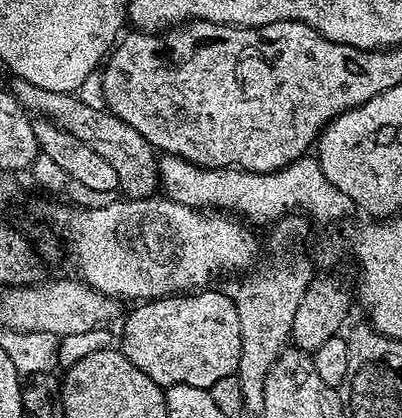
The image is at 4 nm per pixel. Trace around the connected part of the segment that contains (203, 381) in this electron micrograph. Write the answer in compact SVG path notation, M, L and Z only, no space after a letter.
M197 289L133 306L136 308L124 319L124 332L118 335L119 350L165 389L174 385L210 389L214 381L236 375L242 349L236 301L231 294L212 290Z

